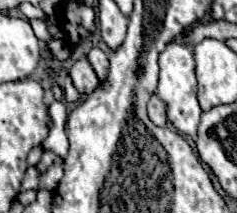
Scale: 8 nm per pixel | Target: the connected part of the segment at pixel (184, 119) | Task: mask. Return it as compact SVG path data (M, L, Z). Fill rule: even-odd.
M169 43L167 49L159 55L159 87L157 97L167 105L167 119L179 129L179 133L195 137L197 125L201 117L201 109L197 103L197 81L195 81L195 59L193 51L181 43Z

